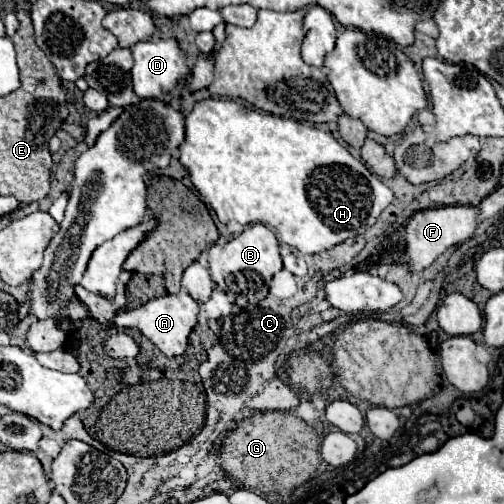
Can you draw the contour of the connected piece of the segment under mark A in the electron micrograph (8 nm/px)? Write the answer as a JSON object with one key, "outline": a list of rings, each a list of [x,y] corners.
{"outline":[[[176,293],[176,295],[164,295],[158,299],[148,301],[144,307],[132,309],[124,313],[128,317],[128,327],[144,333],[166,357],[178,357],[184,355],[188,347],[188,337],[198,323],[198,303],[188,293]]]}

